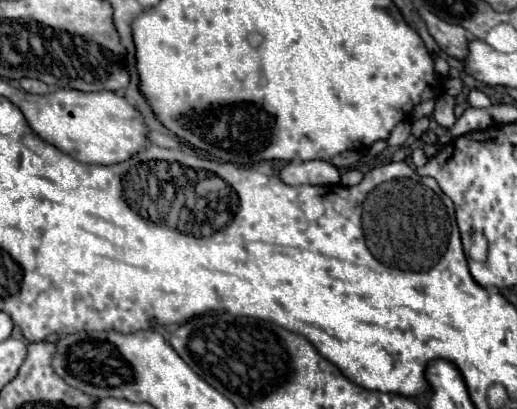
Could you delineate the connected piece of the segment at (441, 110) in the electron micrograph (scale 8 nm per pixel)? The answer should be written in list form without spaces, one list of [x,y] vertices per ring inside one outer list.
[[[442,95],[436,103],[436,109],[434,109],[434,119],[440,127],[446,127],[450,129],[454,123],[456,123],[456,117],[454,117],[454,97],[450,95]]]

